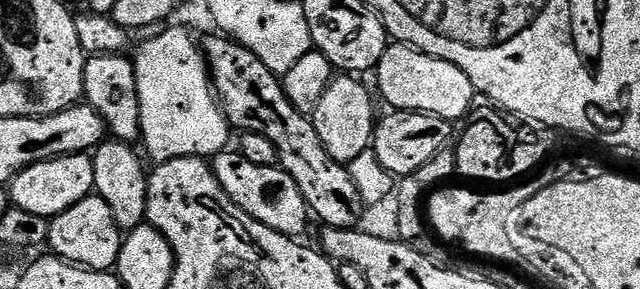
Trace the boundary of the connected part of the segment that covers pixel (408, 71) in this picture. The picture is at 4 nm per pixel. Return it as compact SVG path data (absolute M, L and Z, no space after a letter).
M395 42L387 46L376 68L377 94L386 98L388 108L395 112L418 112L435 115L449 121L465 120L471 114L476 89L465 73L455 65L431 55L425 55L415 47Z

